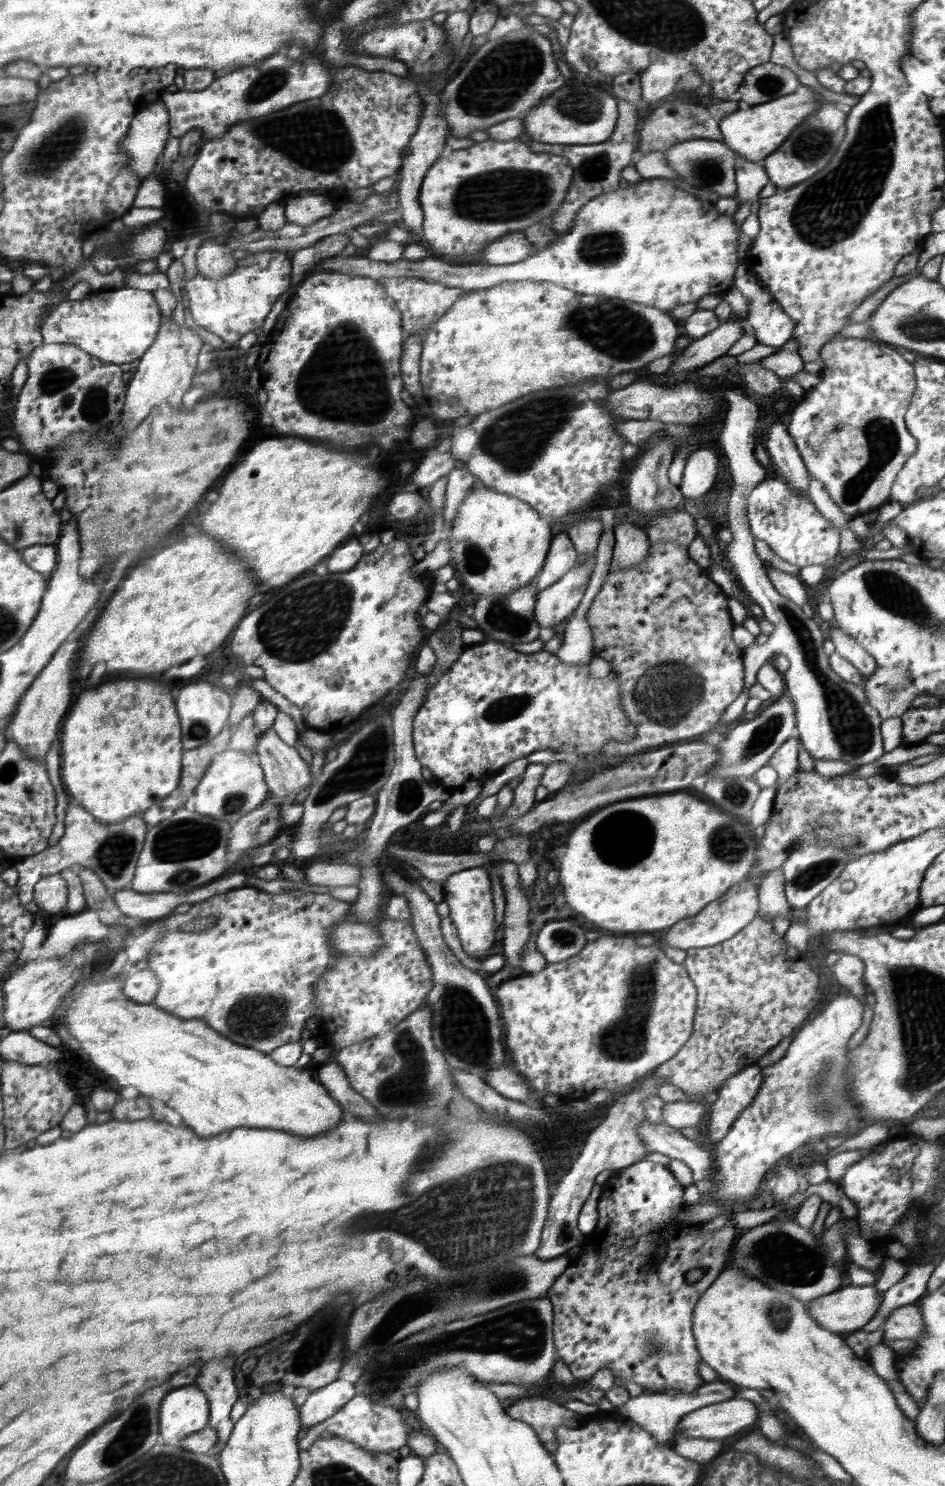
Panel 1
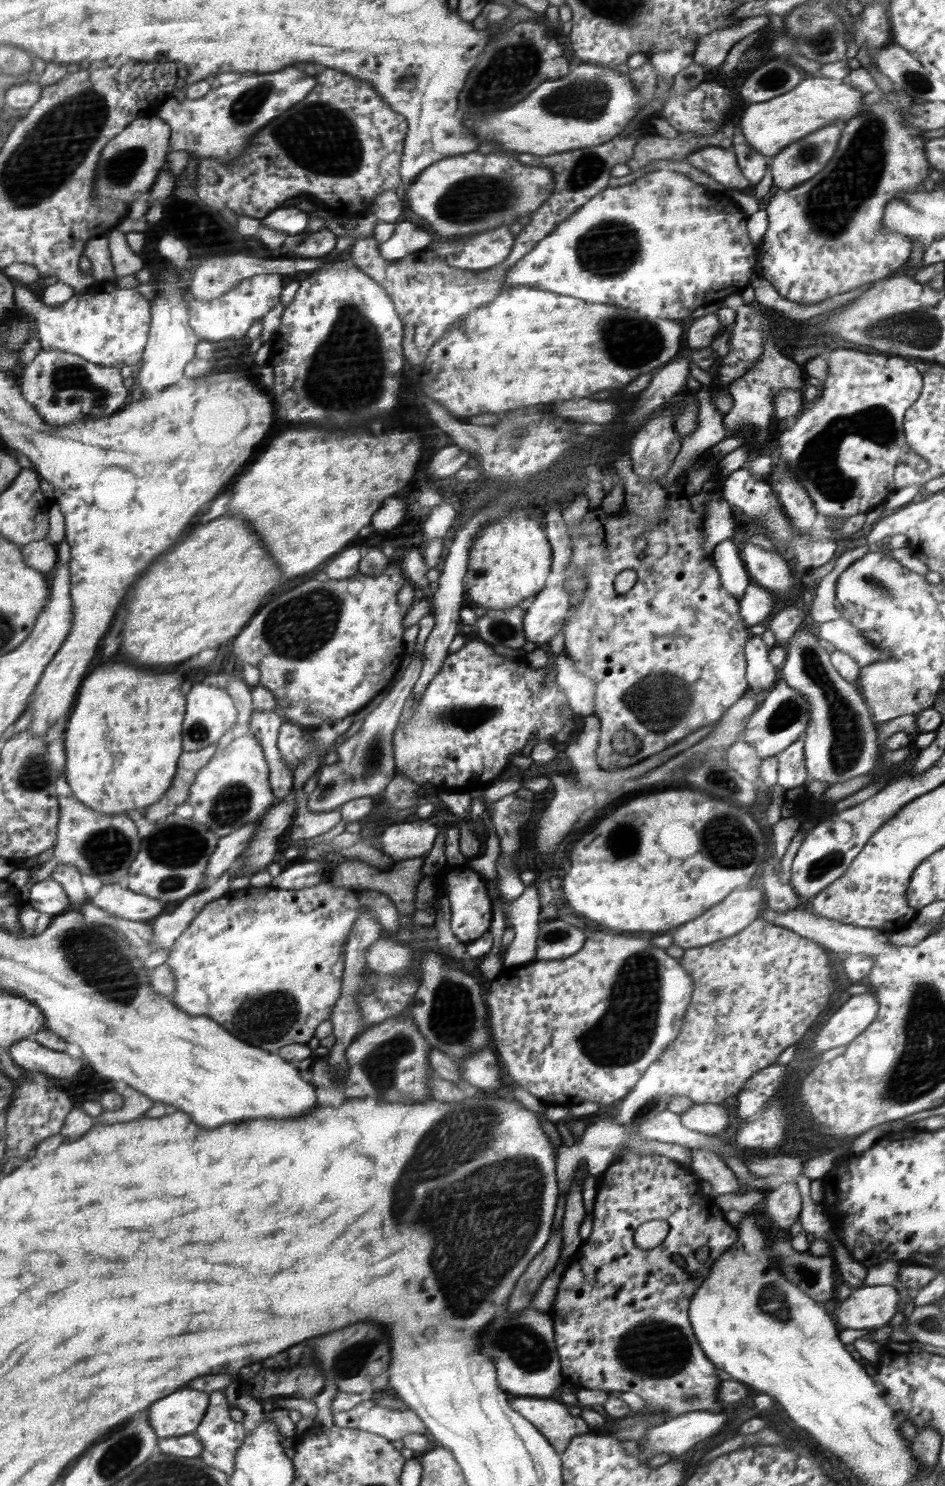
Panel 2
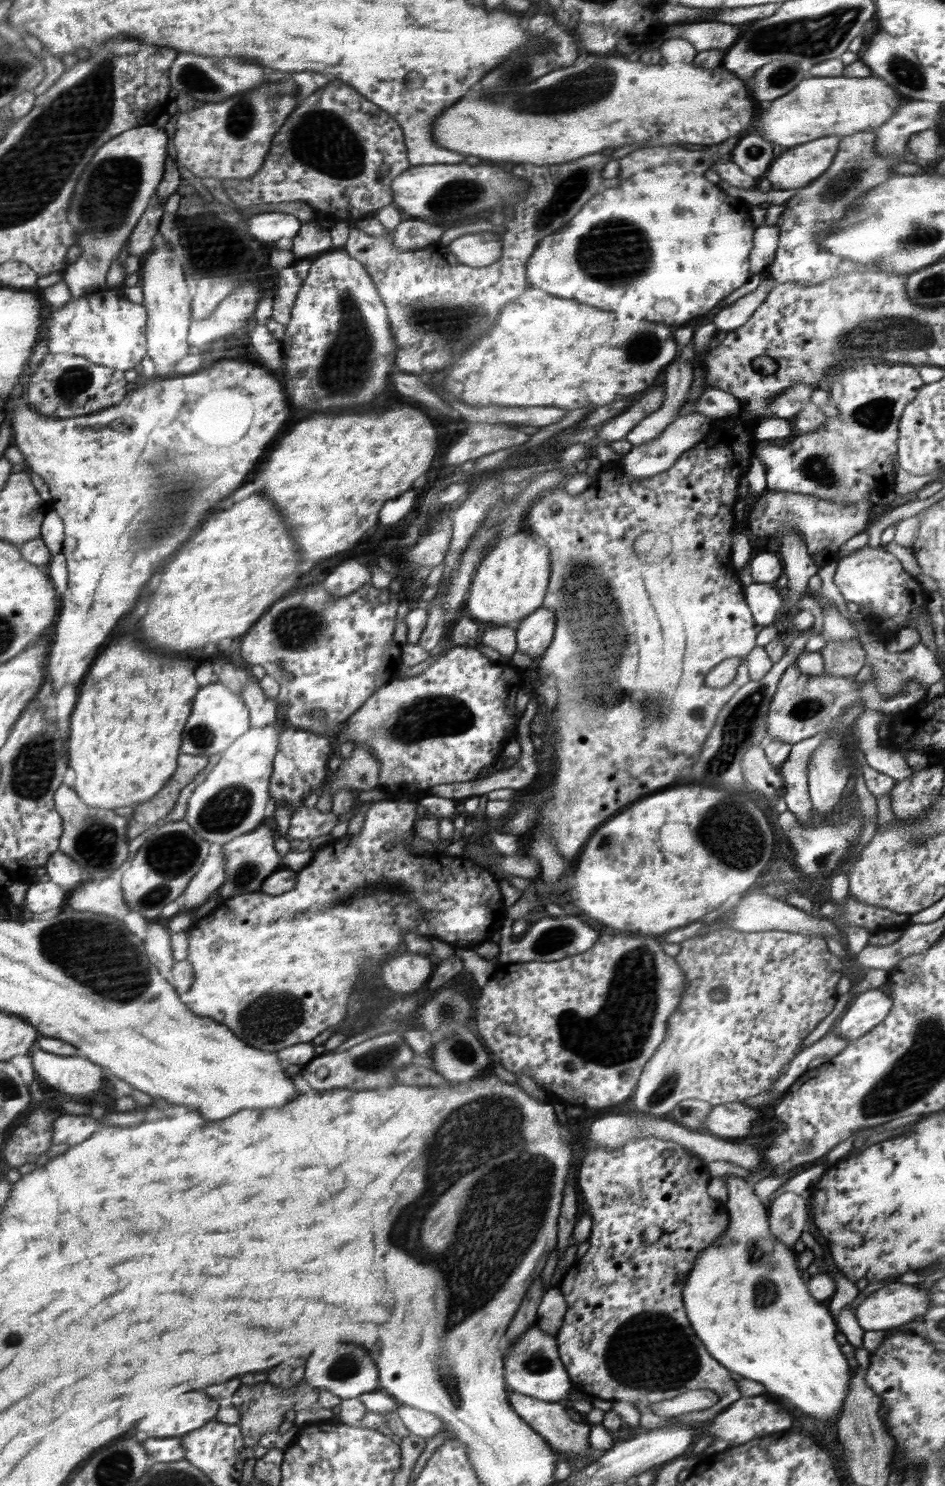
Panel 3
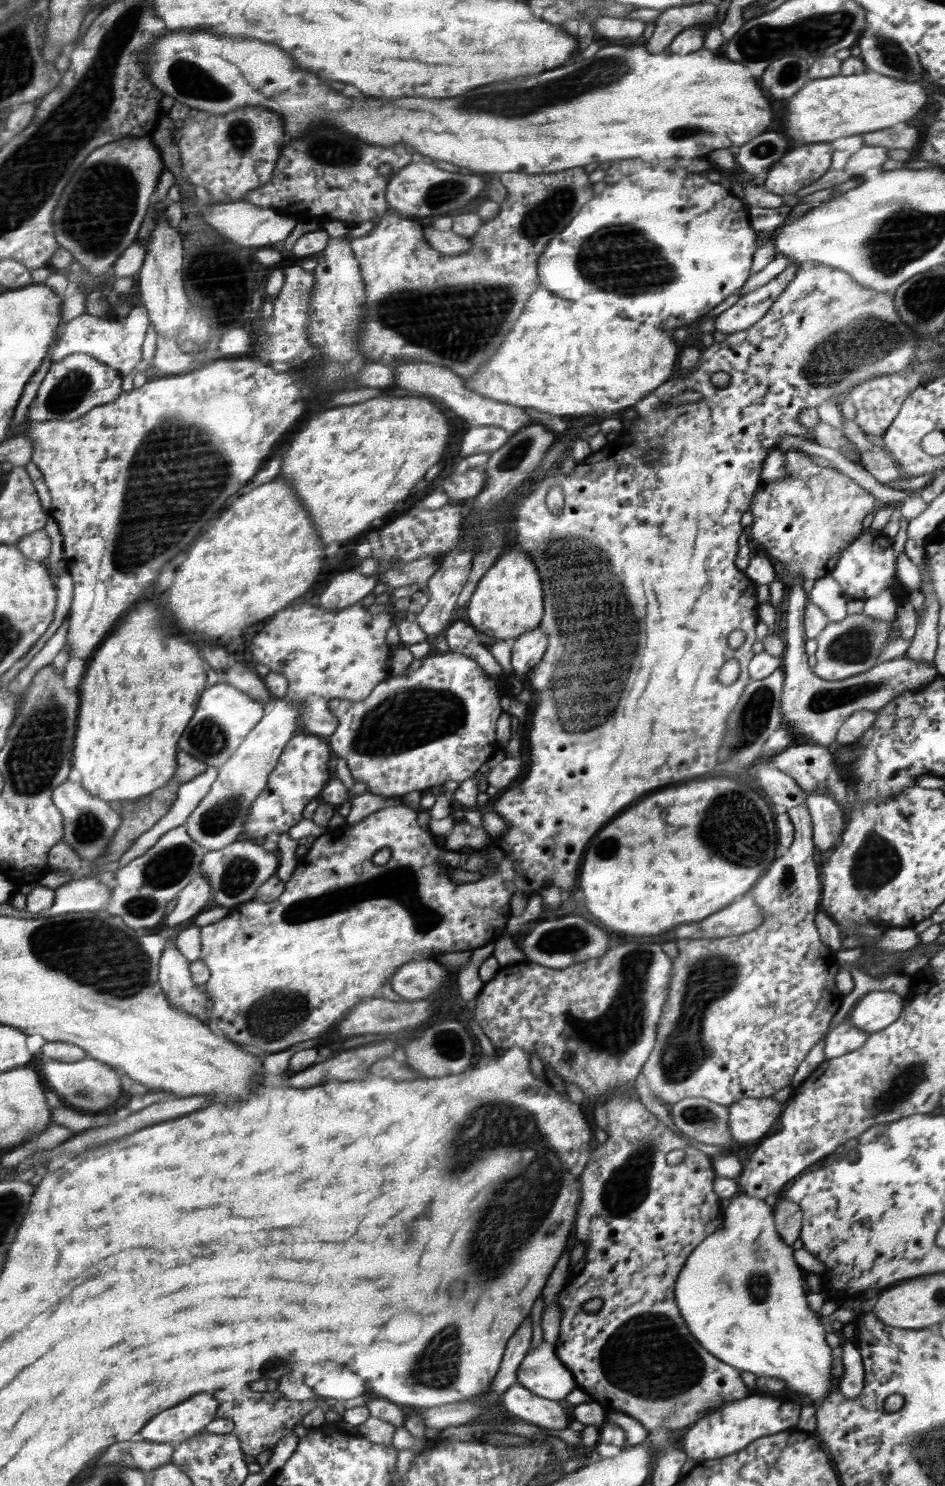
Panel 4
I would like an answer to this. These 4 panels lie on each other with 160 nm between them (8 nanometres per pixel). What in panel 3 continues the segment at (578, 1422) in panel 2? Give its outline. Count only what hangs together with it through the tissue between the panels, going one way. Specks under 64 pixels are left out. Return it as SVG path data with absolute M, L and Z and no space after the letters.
M511 1392L509 1399L514 1410L560 1453L574 1456L588 1452L590 1426L572 1422L560 1404L517 1392Z

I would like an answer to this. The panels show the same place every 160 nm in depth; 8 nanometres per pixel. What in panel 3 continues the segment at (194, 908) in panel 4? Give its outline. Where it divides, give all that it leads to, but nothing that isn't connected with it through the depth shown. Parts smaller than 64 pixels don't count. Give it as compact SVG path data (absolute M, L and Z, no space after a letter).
M223 853L208 857L200 872L189 882L188 888L180 896L180 911L199 908L224 884L225 858Z

